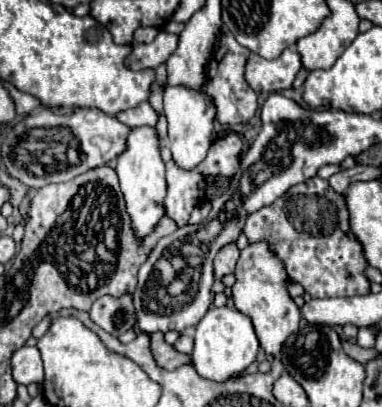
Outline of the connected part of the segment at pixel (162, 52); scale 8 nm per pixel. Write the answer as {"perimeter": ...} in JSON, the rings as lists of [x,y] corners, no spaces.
{"perimeter":[[[161,31],[147,45],[135,43],[133,45],[133,51],[129,53],[129,57],[125,57],[125,67],[133,69],[133,71],[157,69],[161,63],[165,63],[169,59],[169,55],[175,51],[177,43],[179,43],[179,37],[177,35],[171,35],[171,33]]]}

